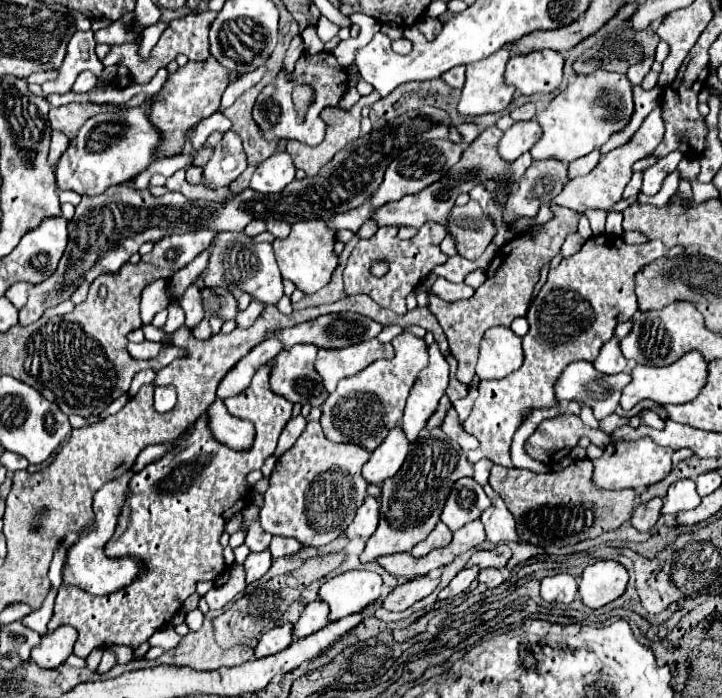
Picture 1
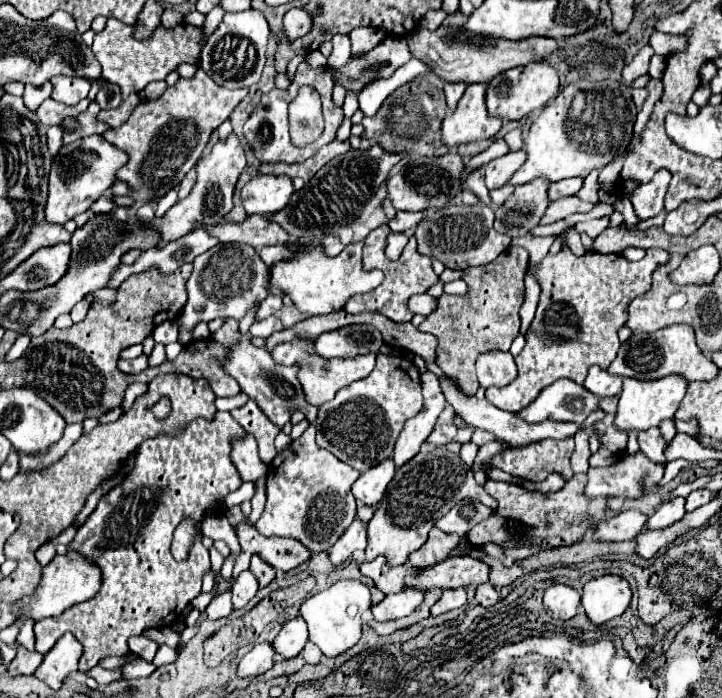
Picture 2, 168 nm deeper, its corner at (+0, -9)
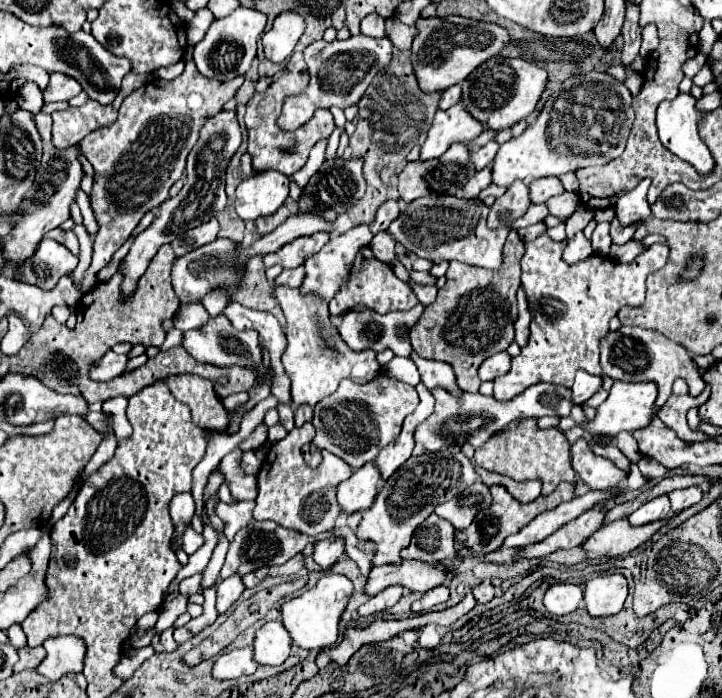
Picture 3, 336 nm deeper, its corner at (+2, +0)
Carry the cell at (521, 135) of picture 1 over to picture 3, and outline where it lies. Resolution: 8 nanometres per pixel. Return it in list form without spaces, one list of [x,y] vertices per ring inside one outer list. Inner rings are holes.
[[[491,166],[475,172],[465,184],[465,198],[477,198],[477,194],[491,184]]]

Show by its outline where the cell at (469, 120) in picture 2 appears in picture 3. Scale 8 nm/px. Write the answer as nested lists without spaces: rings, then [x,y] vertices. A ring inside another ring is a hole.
[[[457,102],[445,112],[437,110],[429,136],[421,146],[419,158],[421,160],[439,158],[453,142],[469,142],[477,138],[483,130],[485,126],[481,126],[481,122],[477,122],[469,112],[465,112],[463,102]]]

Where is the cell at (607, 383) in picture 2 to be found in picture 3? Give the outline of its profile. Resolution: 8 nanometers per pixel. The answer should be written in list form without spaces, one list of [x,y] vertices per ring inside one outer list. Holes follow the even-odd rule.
[[[579,370],[575,376],[575,384],[573,384],[573,402],[575,404],[583,404],[587,402],[599,388],[603,386],[603,376],[593,376],[585,370]]]

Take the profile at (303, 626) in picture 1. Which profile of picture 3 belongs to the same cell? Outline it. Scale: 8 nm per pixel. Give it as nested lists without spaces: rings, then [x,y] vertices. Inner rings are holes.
[[[281,620],[263,624],[255,634],[253,650],[255,650],[255,660],[259,664],[269,664],[269,666],[283,664],[291,654],[289,630],[281,626]]]

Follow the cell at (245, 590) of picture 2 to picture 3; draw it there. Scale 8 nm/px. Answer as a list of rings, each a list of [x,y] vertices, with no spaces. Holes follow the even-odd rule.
[[[233,574],[227,580],[223,580],[217,588],[217,612],[219,614],[227,612],[235,604],[235,600],[243,594],[243,590],[245,590],[245,586],[243,586],[243,580],[239,574]]]

